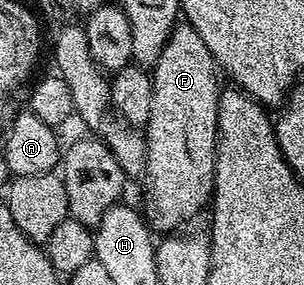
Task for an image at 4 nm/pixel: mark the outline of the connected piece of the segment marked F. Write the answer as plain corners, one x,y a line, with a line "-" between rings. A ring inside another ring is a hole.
179,23
168,32
166,38
161,45
161,56
159,62
153,68
153,80
155,83
155,106
151,108
151,117
147,120
145,126
145,136
147,138
147,167
145,170
145,182
147,181
147,209
145,208
145,217
152,230
167,229
163,231
175,231
186,221
191,221
199,212
206,210
212,204
213,194
215,191
214,175
215,175
215,146
219,139
219,95
221,84
217,78
211,74
213,70
213,62
211,60
211,52
209,47
205,47
205,39
201,39
201,35
195,33
194,27
186,23

